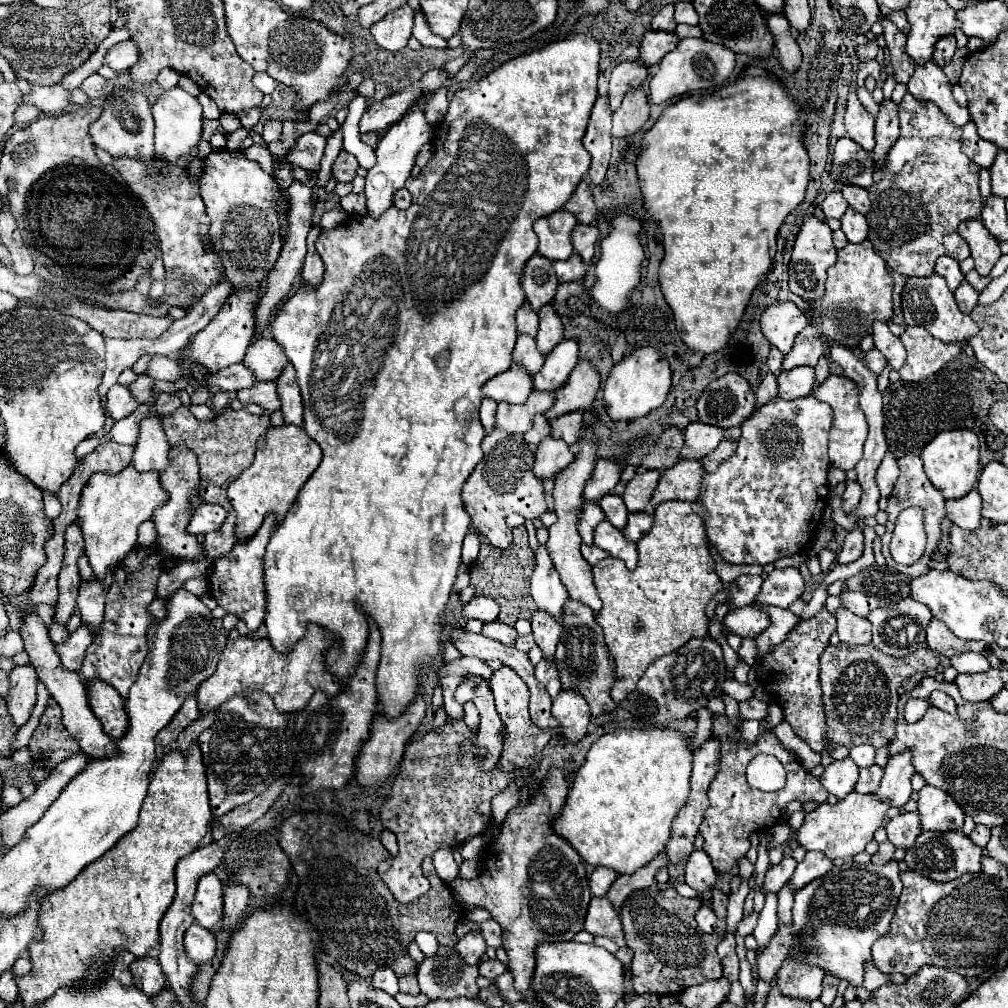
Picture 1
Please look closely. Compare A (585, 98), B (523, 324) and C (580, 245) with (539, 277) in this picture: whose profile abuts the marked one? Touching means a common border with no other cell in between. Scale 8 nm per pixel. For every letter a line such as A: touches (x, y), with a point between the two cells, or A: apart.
A: touches (521, 276)
B: touches (531, 306)
C: apart

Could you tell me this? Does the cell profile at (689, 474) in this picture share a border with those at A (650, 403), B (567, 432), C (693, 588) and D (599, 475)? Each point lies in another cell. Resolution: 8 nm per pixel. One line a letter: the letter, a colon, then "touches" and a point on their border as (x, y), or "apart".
A: apart
B: apart
C: touches (676, 500)
D: apart

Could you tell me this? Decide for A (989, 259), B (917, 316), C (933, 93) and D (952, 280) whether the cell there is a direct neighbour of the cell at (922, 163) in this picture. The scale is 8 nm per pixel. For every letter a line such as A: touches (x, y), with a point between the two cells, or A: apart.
A: touches (962, 237)
B: touches (919, 276)
C: touches (937, 107)
D: touches (941, 256)

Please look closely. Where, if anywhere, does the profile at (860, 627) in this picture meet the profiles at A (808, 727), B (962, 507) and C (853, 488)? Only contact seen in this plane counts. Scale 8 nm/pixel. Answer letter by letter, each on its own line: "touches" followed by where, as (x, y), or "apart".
A: touches (835, 622)
B: apart
C: apart

